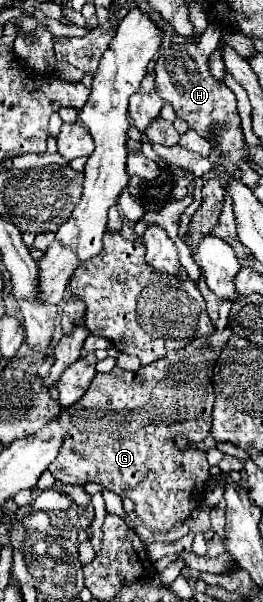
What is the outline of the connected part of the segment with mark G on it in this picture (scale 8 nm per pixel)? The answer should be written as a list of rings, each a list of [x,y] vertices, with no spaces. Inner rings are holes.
[[[202,275],[198,289],[206,299],[208,313],[214,321],[214,327],[218,329],[214,335],[202,339],[198,337],[184,349],[168,353],[162,361],[142,367],[140,371],[124,371],[120,367],[114,367],[110,373],[96,373],[88,391],[84,393],[84,399],[76,401],[58,415],[58,421],[62,423],[60,427],[66,431],[66,435],[58,451],[58,459],[50,463],[50,473],[62,483],[100,483],[108,491],[132,499],[136,505],[134,513],[156,533],[168,533],[176,523],[186,521],[190,513],[202,503],[204,489],[210,479],[210,465],[200,443],[212,427],[212,367],[220,357],[220,349],[232,335],[232,327],[228,321],[232,305],[218,303],[219,299],[214,297],[214,293],[210,293]],[[176,435],[184,435],[190,445],[180,449],[174,443]]]

